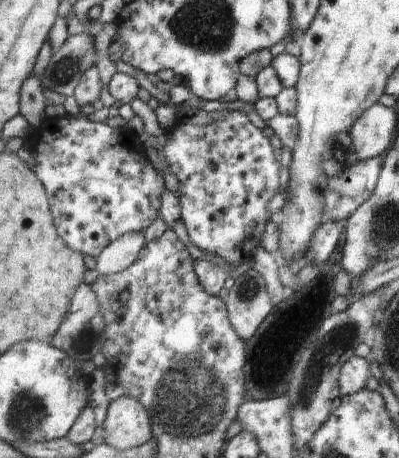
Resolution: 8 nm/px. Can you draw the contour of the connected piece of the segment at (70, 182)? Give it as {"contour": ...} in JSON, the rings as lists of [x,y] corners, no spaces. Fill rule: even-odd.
{"contour":[[[69,116],[69,123],[67,125],[64,125],[62,129],[48,136],[42,147],[37,148],[36,151],[31,150],[36,165],[30,167],[30,169],[37,175],[37,178],[45,187],[57,234],[66,242],[66,245],[70,247],[71,250],[77,251],[83,256],[90,255],[90,257],[97,258],[98,255],[101,254],[101,249],[104,249],[109,243],[112,243],[115,239],[118,239],[118,237],[124,234],[145,232],[146,228],[159,216],[161,193],[166,190],[162,176],[163,173],[158,173],[158,167],[147,158],[146,147],[140,145],[136,137],[130,139],[128,135],[130,135],[130,133],[126,133],[126,131],[123,133],[120,129],[113,129],[104,122],[90,121],[86,116]]]}

